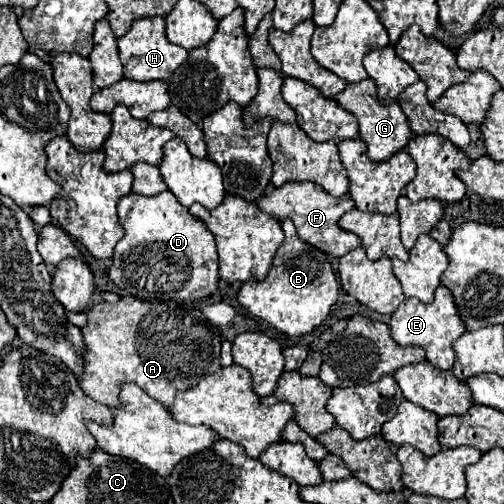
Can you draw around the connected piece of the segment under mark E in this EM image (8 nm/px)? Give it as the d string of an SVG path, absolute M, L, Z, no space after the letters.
M439 286L435 290L435 300L431 304L423 304L417 298L403 300L403 304L391 314L389 330L391 330L391 338L399 346L419 346L425 350L425 358L433 366L437 366L441 370L451 370L451 366L455 362L455 352L453 352L451 344L465 332L465 324L457 314L451 290Z

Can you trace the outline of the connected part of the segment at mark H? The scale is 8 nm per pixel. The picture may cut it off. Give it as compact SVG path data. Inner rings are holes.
M153 16L153 18L141 18L131 24L131 30L117 40L119 56L123 62L123 74L129 80L135 82L149 82L149 80L167 80L171 78L173 70L183 64L187 58L187 50L181 46L175 46L165 36L165 18Z

